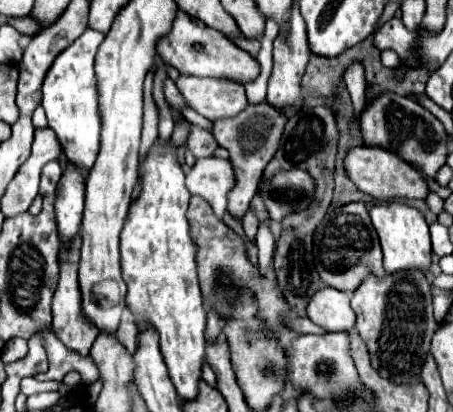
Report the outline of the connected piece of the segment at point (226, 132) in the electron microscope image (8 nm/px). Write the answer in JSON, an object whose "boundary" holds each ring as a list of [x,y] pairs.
{"boundary":[[[256,104],[256,106],[246,106],[238,116],[232,118],[222,118],[222,120],[212,120],[212,136],[218,140],[218,146],[224,146],[230,154],[230,164],[234,168],[234,188],[230,190],[228,196],[228,214],[234,216],[236,220],[242,220],[250,200],[256,194],[258,182],[262,178],[262,172],[266,164],[272,160],[272,156],[278,150],[280,136],[284,130],[284,124],[288,120],[290,110],[276,110],[270,104]]]}

